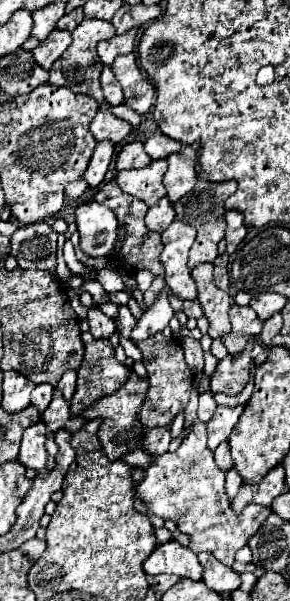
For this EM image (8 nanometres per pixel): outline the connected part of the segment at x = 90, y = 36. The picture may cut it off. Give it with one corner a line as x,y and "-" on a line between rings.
84,19
78,29
74,29
72,33
72,43
70,47
62,53
62,57
58,61
54,61
52,69
50,69
50,83
52,85
62,85
62,87
68,87
72,89
74,93
84,93
84,95
90,95
94,97
98,103
104,101
102,97
102,87
100,87
100,71
102,71
102,61
98,59
98,53
96,53
96,43
102,41
102,39
110,39
114,37
114,25
110,21
94,21
94,19

